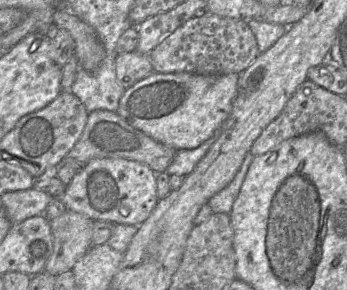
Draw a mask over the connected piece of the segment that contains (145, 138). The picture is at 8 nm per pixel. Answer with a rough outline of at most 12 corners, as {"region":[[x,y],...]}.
{"region":[[116,112],[89,113],[60,165],[124,158],[163,173],[177,150]]}

